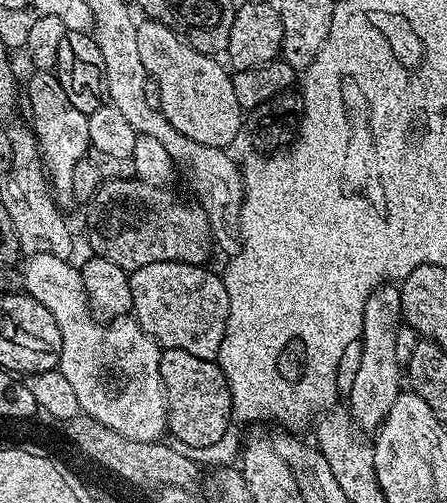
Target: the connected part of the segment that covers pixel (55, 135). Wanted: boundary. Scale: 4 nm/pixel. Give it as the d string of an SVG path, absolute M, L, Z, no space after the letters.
M37 70L29 80L29 112L33 115L31 127L41 145L41 158L45 162L45 170L53 195L58 205L66 206L74 203L71 181L75 175L75 165L86 159L90 151L89 117L84 112L75 110L74 104L67 99L67 93L59 82L56 71Z

